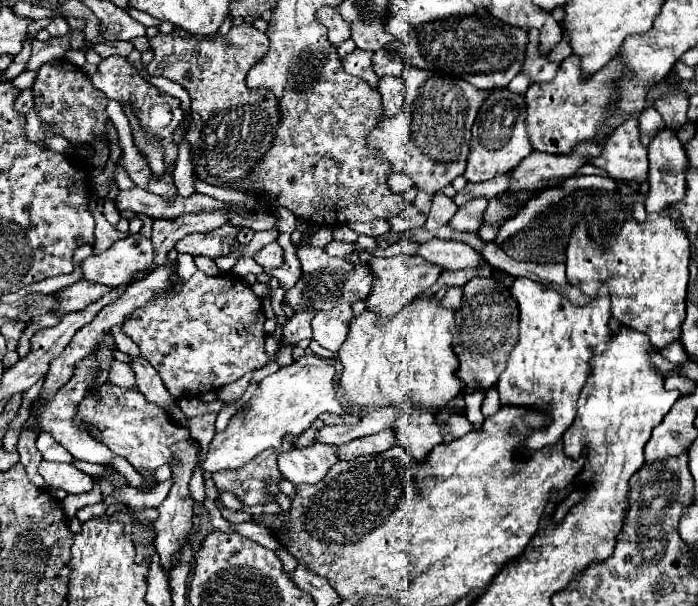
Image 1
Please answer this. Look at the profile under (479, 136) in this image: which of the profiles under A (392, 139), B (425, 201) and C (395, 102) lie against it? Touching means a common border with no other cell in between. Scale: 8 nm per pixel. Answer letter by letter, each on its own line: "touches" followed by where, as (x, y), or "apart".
A: touches (472, 126)
B: apart
C: apart

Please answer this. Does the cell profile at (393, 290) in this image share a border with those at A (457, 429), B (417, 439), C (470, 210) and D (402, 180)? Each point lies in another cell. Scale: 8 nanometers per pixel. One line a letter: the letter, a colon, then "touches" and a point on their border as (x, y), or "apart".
A: apart
B: touches (393, 315)
C: apart
D: apart

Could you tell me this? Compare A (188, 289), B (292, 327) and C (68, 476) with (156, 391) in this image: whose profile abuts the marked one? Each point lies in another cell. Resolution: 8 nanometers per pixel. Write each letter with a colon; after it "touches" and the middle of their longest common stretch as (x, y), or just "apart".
A: touches (159, 376)
B: apart
C: apart

